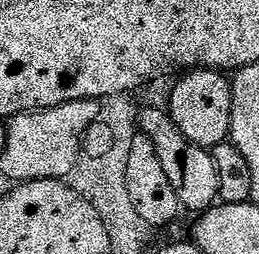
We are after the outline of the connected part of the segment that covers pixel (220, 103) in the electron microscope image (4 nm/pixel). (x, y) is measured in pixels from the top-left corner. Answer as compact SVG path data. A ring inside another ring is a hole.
M194 69L182 74L177 84L173 83L168 94L167 110L175 121L179 133L187 137L195 145L212 149L226 142L230 138L229 126L231 125L231 109L233 108L233 85L222 72L210 71L208 69Z

